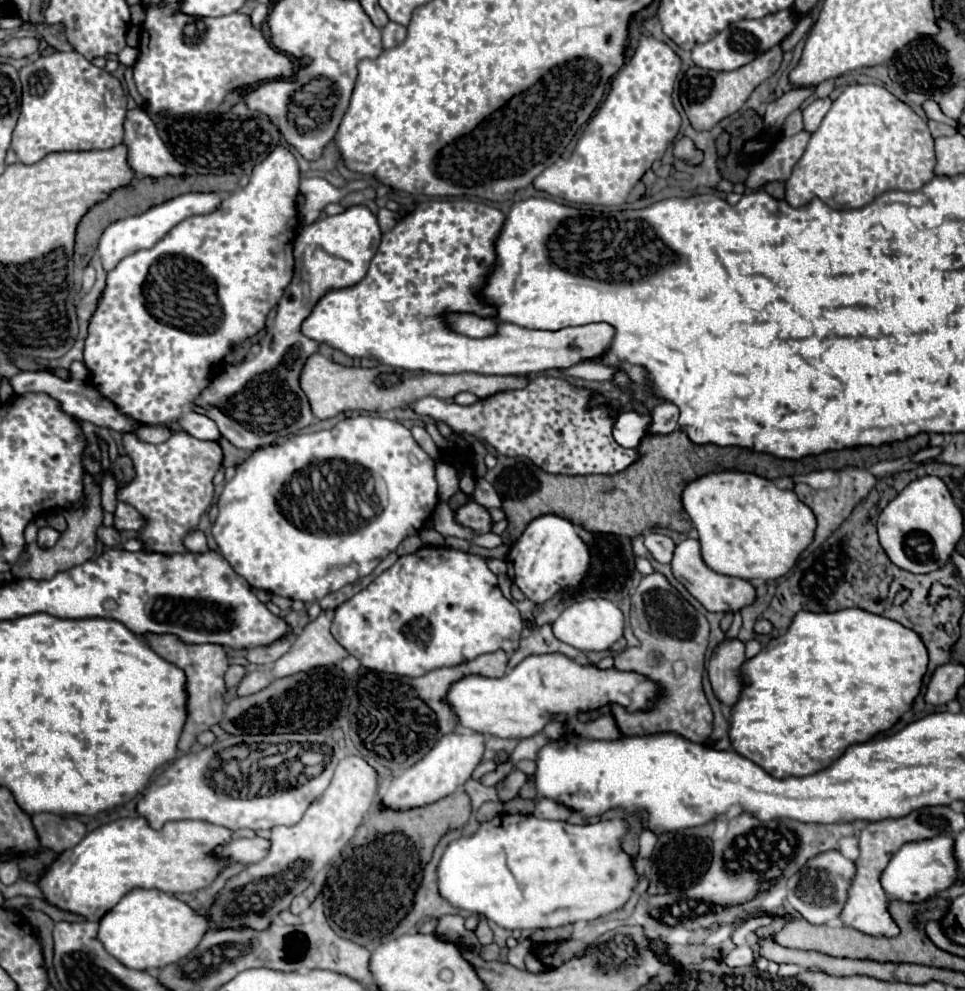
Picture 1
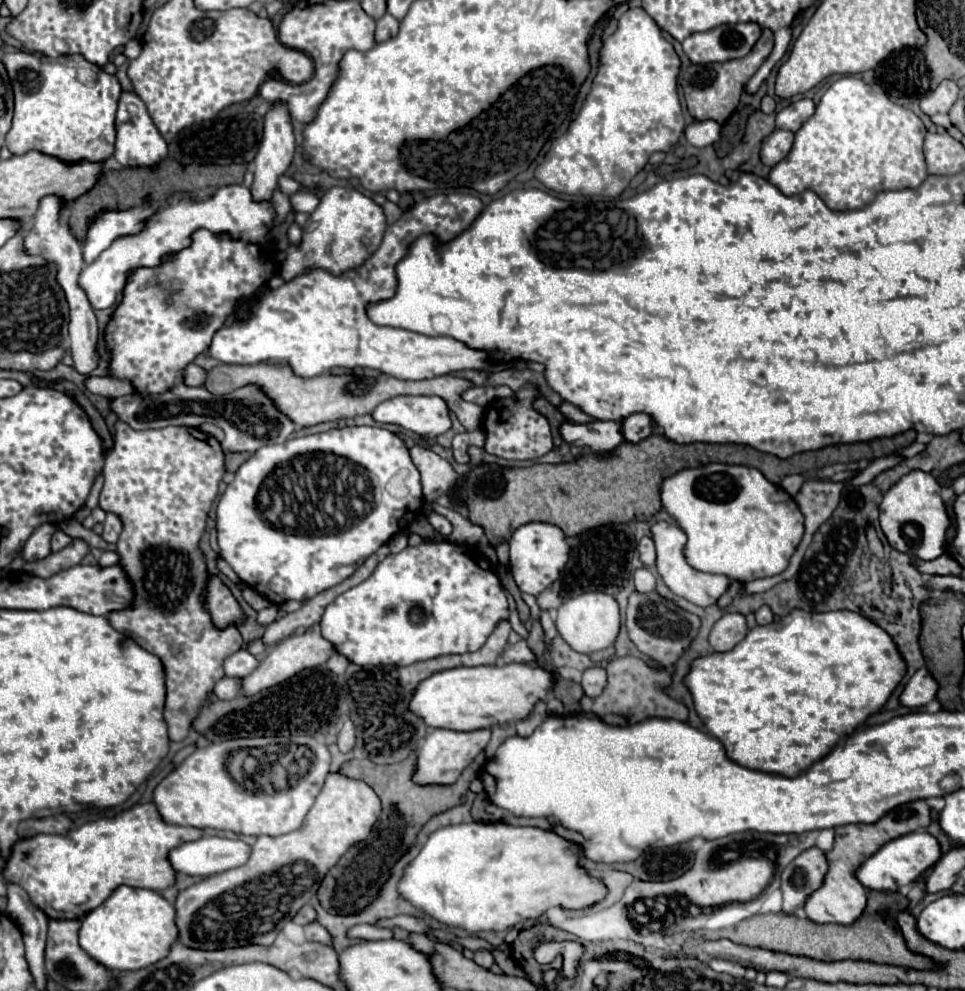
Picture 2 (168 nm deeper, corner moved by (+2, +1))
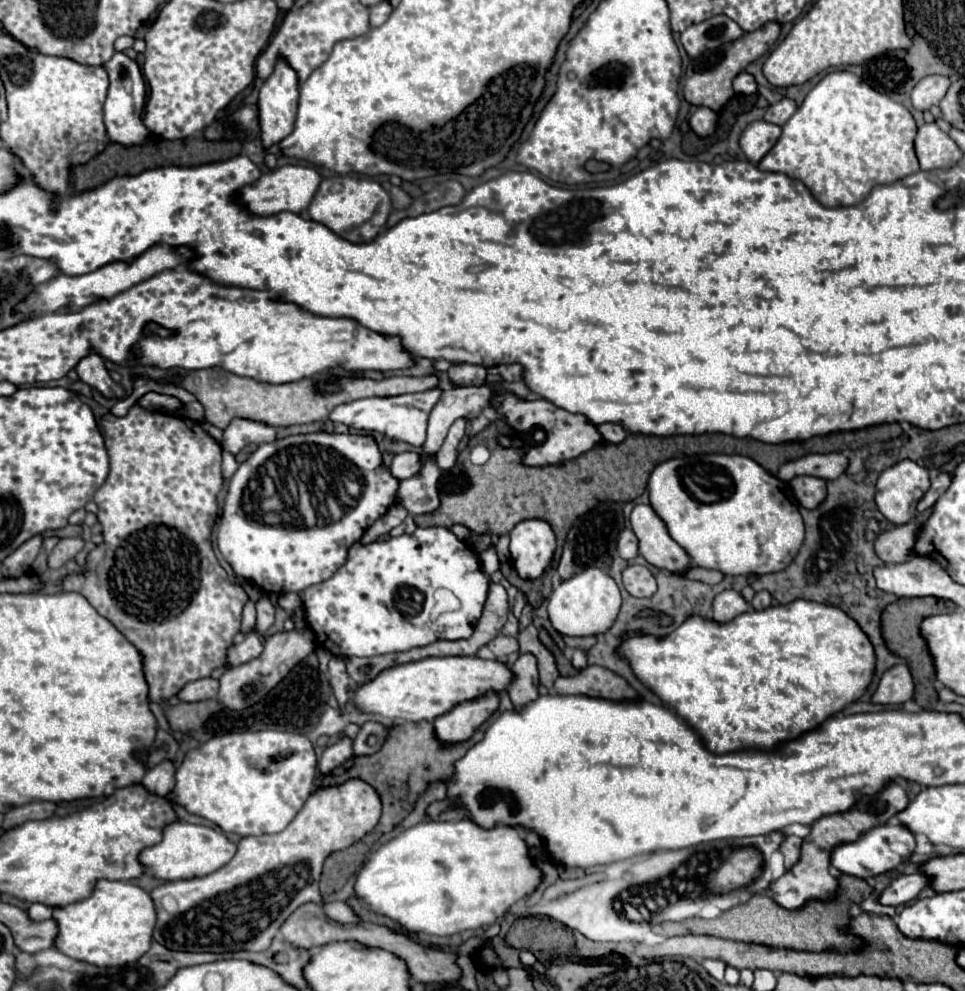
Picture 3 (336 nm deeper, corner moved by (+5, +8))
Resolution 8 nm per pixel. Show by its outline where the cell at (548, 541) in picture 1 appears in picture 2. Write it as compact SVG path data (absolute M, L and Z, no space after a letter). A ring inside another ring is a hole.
M530 522L520 526L510 538L510 570L518 588L532 596L542 594L552 582L556 582L556 578L560 578L560 570L564 570L568 554L570 546L558 526L546 522Z

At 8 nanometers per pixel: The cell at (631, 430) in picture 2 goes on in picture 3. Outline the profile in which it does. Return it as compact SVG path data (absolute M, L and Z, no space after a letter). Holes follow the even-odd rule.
M615 423L597 425L597 431L603 437L603 441L607 441L607 443L621 443L625 439L625 431L621 429L621 425L615 425Z

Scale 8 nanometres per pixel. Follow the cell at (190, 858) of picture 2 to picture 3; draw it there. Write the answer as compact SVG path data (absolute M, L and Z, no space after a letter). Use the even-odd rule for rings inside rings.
M173 821L163 827L163 839L157 845L151 845L139 853L141 865L153 873L155 879L161 881L179 881L179 879L195 879L209 875L221 869L235 855L237 845L231 843L221 831L205 825L193 825L183 821Z

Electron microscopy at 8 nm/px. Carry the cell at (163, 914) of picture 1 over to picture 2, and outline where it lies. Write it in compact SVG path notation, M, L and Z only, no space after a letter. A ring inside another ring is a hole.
M120 886L114 890L114 894L98 908L90 910L82 918L80 928L80 946L100 964L104 964L110 970L140 970L144 966L150 966L152 962L160 962L160 958L168 956L170 946L176 942L176 908L166 898L162 898L154 890L146 888L132 888L132 886Z

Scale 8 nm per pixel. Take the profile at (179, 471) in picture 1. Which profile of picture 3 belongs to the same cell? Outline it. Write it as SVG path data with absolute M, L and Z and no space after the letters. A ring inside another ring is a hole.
M131 407L129 413L125 417L115 417L111 413L107 413L101 419L101 431L105 437L105 447L109 453L109 461L111 461L111 471L107 481L97 489L97 493L93 495L93 501L97 505L97 519L103 527L103 545L95 547L87 561L83 571L75 571L69 573L63 579L63 591L73 591L73 593L81 593L99 615L103 615L105 619L109 619L123 635L125 639L137 647L137 651L143 657L143 675L145 681L149 685L149 701L155 703L163 703L163 699L173 697L183 685L187 685L189 681L197 681L203 677L209 677L211 671L218 667L227 665L227 649L233 645L233 637L239 633L241 627L241 611L243 605L247 603L247 593L243 591L243 587L239 583L233 583L229 579L229 575L225 573L225 569L219 565L215 553L213 553L213 545L211 545L211 531L213 525L217 521L217 493L223 489L223 477L221 477L221 445L203 431L201 423L187 419L187 417L171 417L171 415L163 415L163 413L151 413L145 411L141 407Z

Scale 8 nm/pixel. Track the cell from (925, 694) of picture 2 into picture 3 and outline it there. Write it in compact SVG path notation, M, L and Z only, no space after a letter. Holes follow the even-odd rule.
M899 663L881 675L871 701L879 705L899 705L913 699L913 687L913 677L907 665Z

